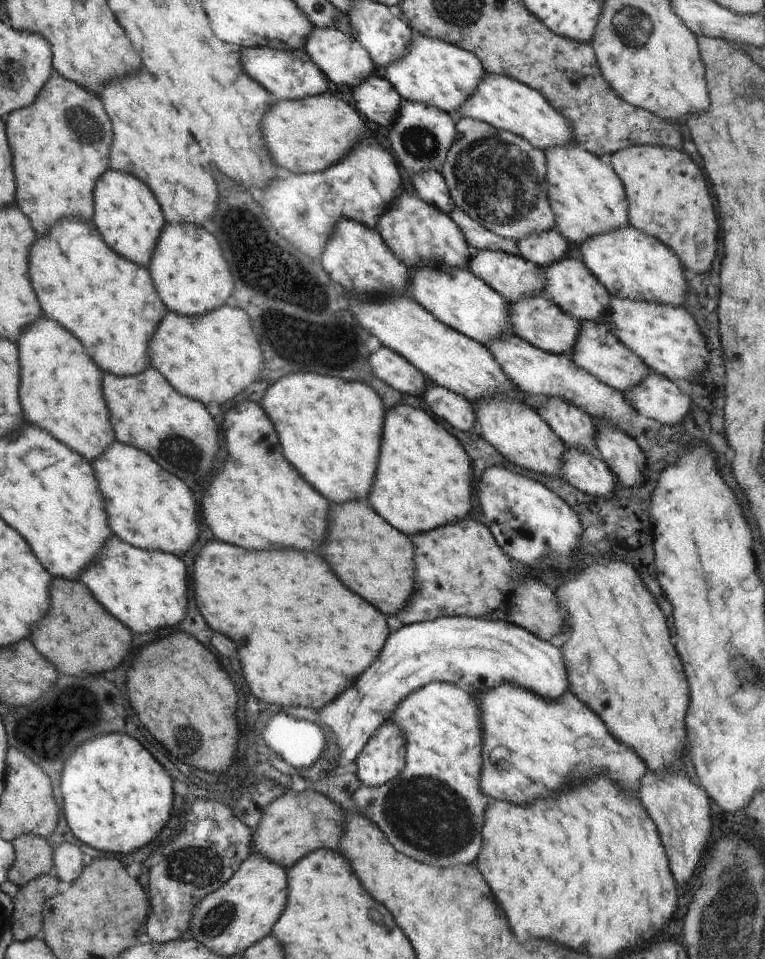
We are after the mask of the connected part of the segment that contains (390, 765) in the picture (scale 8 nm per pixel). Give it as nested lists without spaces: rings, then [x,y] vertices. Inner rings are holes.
[[[389,720],[368,740],[356,758],[356,776],[362,781],[362,786],[368,788],[391,785],[404,771],[405,755],[404,734]]]

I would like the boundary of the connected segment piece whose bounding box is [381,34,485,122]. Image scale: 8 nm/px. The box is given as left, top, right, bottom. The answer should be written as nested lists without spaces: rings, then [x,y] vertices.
[[[415,34],[412,46],[408,48],[408,54],[402,60],[386,66],[381,74],[401,98],[411,102],[432,104],[440,108],[442,112],[448,112],[450,117],[458,122],[462,104],[476,92],[476,86],[480,84],[484,72],[482,62],[472,52],[434,36]]]

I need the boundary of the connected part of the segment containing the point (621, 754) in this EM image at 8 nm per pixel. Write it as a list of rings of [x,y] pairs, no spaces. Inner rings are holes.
[[[500,684],[492,690],[474,690],[482,728],[480,792],[492,800],[530,804],[538,798],[568,792],[580,780],[608,772],[614,784],[637,796],[640,780],[648,772],[636,752],[612,735],[600,716],[571,692],[558,700],[536,696],[528,688]]]

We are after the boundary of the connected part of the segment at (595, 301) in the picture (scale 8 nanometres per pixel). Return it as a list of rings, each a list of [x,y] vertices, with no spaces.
[[[562,258],[544,266],[544,290],[542,295],[550,298],[562,312],[578,321],[604,321],[605,311],[610,306],[610,294],[606,288],[590,274],[582,261]]]

